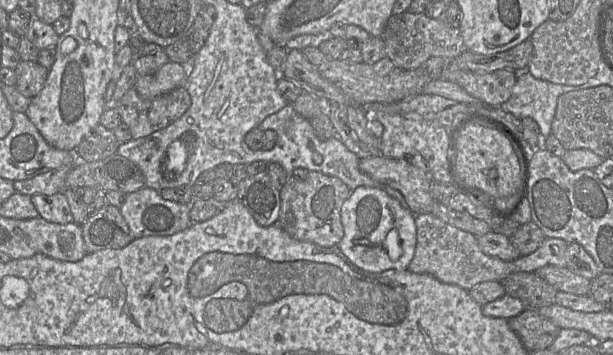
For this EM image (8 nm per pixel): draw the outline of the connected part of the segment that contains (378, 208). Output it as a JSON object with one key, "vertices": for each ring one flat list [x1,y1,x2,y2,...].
{"vertices":[[369,187,353,190,342,205,341,221,344,237,338,247,354,266,370,273,408,270,417,243,415,215,385,190]]}

